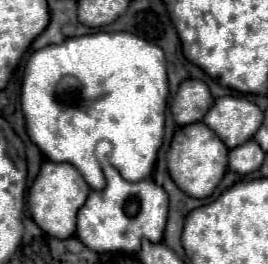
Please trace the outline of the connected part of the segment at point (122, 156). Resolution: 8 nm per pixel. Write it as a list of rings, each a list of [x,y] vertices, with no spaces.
[[[97,31],[65,39],[61,45],[47,45],[29,57],[21,87],[21,109],[27,123],[27,135],[43,155],[55,163],[71,163],[87,179],[91,189],[101,191],[105,187],[105,177],[103,167],[95,157],[95,145],[103,139],[113,145],[109,163],[119,169],[123,179],[141,181],[151,177],[157,153],[163,145],[167,95],[169,83],[161,47],[127,31]]]

